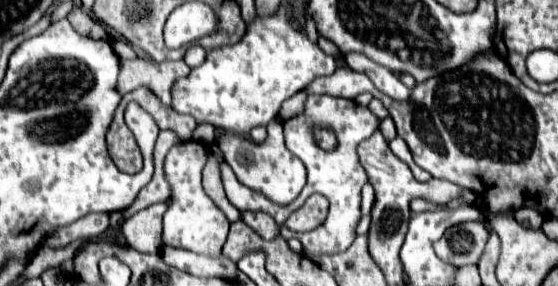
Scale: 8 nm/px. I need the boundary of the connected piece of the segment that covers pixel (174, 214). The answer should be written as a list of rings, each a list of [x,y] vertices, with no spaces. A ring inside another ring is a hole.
[[[187,140],[173,146],[165,158],[165,178],[171,186],[167,212],[163,214],[163,242],[173,248],[191,250],[203,256],[219,256],[229,234],[227,216],[215,206],[201,186],[201,168],[207,162],[207,146],[199,140]]]

